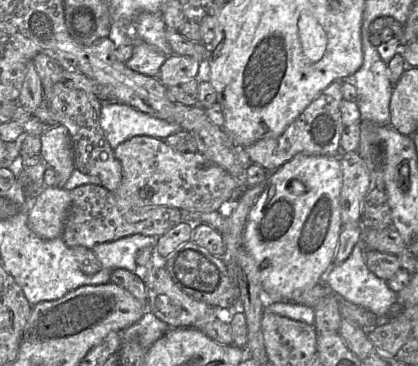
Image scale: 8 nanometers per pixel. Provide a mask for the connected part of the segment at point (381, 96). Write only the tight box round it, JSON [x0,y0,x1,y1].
[351,37,394,125]

